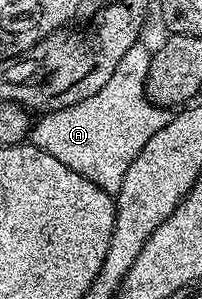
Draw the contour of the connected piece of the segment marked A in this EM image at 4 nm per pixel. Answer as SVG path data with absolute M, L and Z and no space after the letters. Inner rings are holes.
M145 43L128 47L124 59L120 59L120 67L112 71L112 77L96 95L88 95L88 99L72 107L41 114L28 134L29 144L48 151L52 159L60 159L60 163L76 171L76 175L84 175L84 179L96 183L96 187L116 195L128 167L132 167L132 159L140 155L144 143L168 124L172 116L169 108L154 104L146 95L151 54L151 46Z

